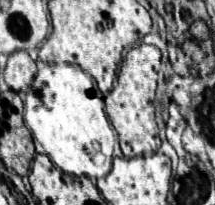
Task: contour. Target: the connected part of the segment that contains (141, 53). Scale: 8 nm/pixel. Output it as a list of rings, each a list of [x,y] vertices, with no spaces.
[[[142,44],[132,48],[122,60],[114,90],[104,98],[106,114],[120,138],[120,150],[128,158],[142,156],[158,148],[156,146],[158,124],[154,118],[154,90],[156,90],[158,68],[160,68],[160,50],[156,46]]]

